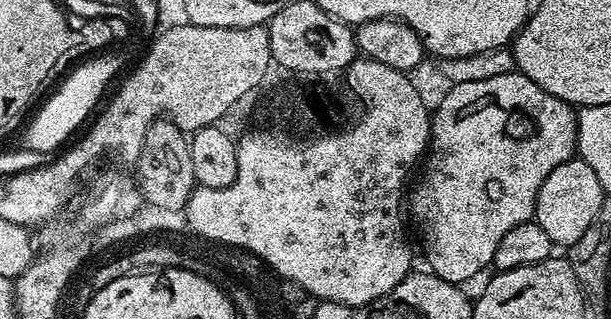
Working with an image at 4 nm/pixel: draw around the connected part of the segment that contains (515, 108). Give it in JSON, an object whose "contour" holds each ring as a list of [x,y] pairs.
{"contour":[[[518,71],[501,74],[497,77],[485,77],[485,81],[465,81],[452,83],[446,88],[448,91],[439,99],[439,104],[434,104],[431,116],[431,141],[429,150],[425,155],[427,168],[423,171],[423,180],[415,187],[415,192],[409,195],[409,215],[415,218],[419,231],[423,234],[423,247],[427,250],[427,263],[430,274],[441,277],[445,281],[456,285],[466,284],[466,279],[482,273],[486,267],[490,268],[495,261],[497,245],[501,245],[501,237],[505,237],[514,226],[530,222],[534,218],[536,197],[545,179],[565,161],[574,158],[578,148],[576,129],[578,127],[578,114],[570,103],[563,102],[551,93],[545,92],[539,85],[530,81]]]}

